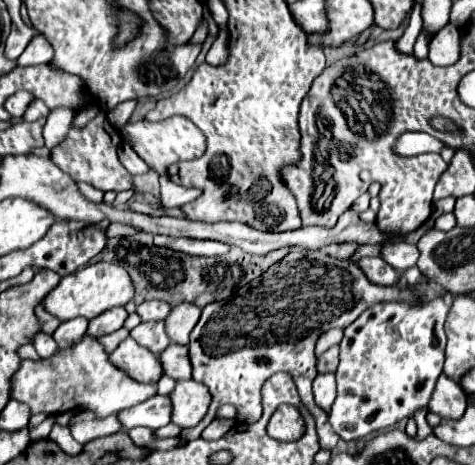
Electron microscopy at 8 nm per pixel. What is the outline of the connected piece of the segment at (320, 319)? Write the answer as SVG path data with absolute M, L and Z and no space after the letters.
M292 251L280 263L272 265L266 273L256 277L252 283L244 285L234 293L230 299L210 303L202 309L202 317L190 333L190 361L192 373L198 383L204 383L212 393L212 405L208 407L206 417L196 426L184 429L180 437L188 441L201 437L202 431L214 419L216 409L220 405L230 404L236 407L240 423L254 423L260 419L260 387L262 383L274 375L276 371L288 371L292 379L296 379L296 389L304 407L312 413L316 421L316 435L320 441L320 449L334 449L338 443L338 433L332 429L328 421L328 413L322 411L312 397L312 379L316 377L316 355L314 345L318 337L332 329L350 325L366 307L378 301L392 301L392 299L408 299L414 293L410 289L396 289L396 287L378 287L372 285L364 273L350 261L338 261L322 251Z

